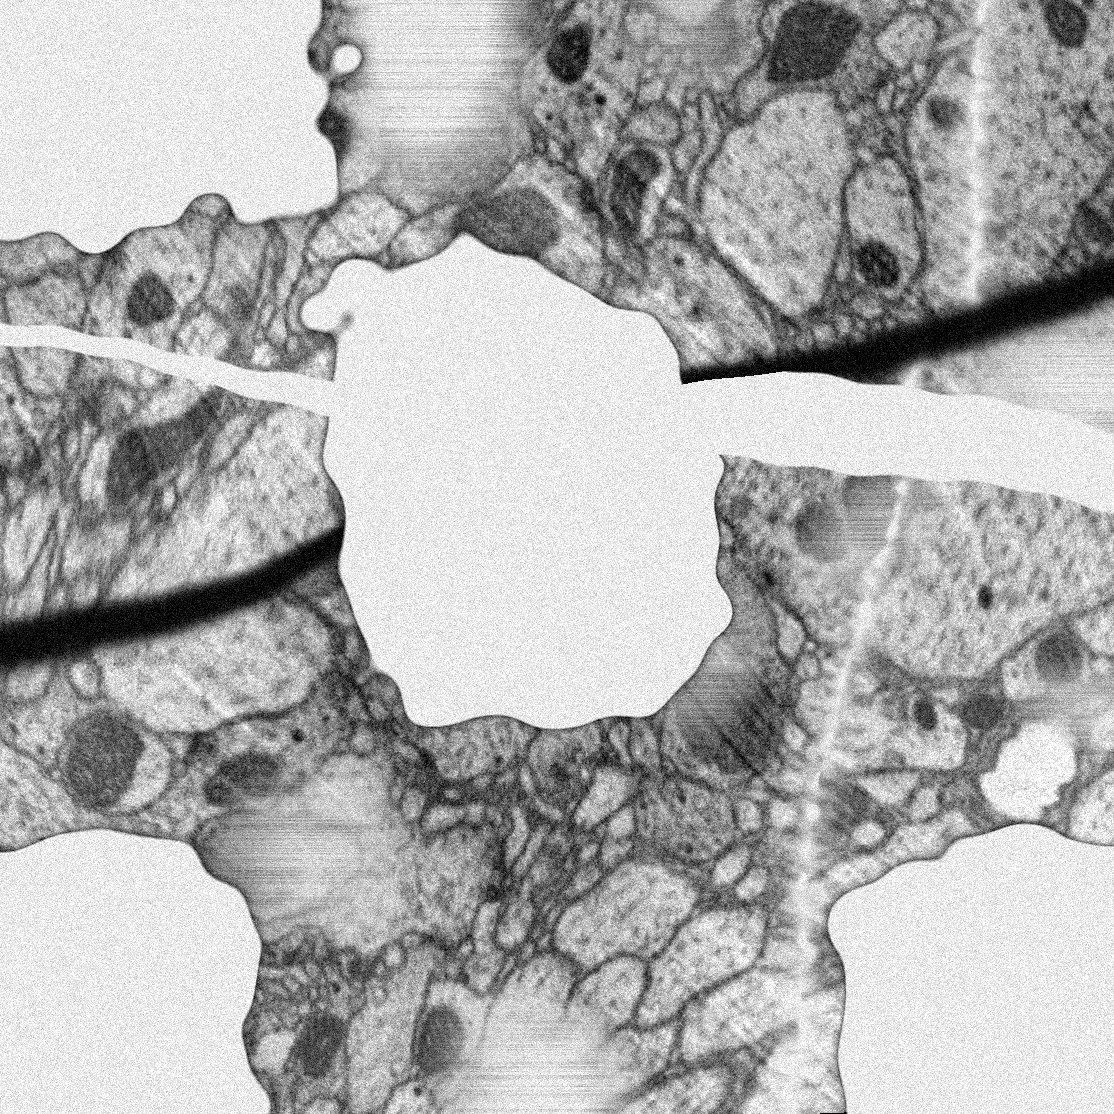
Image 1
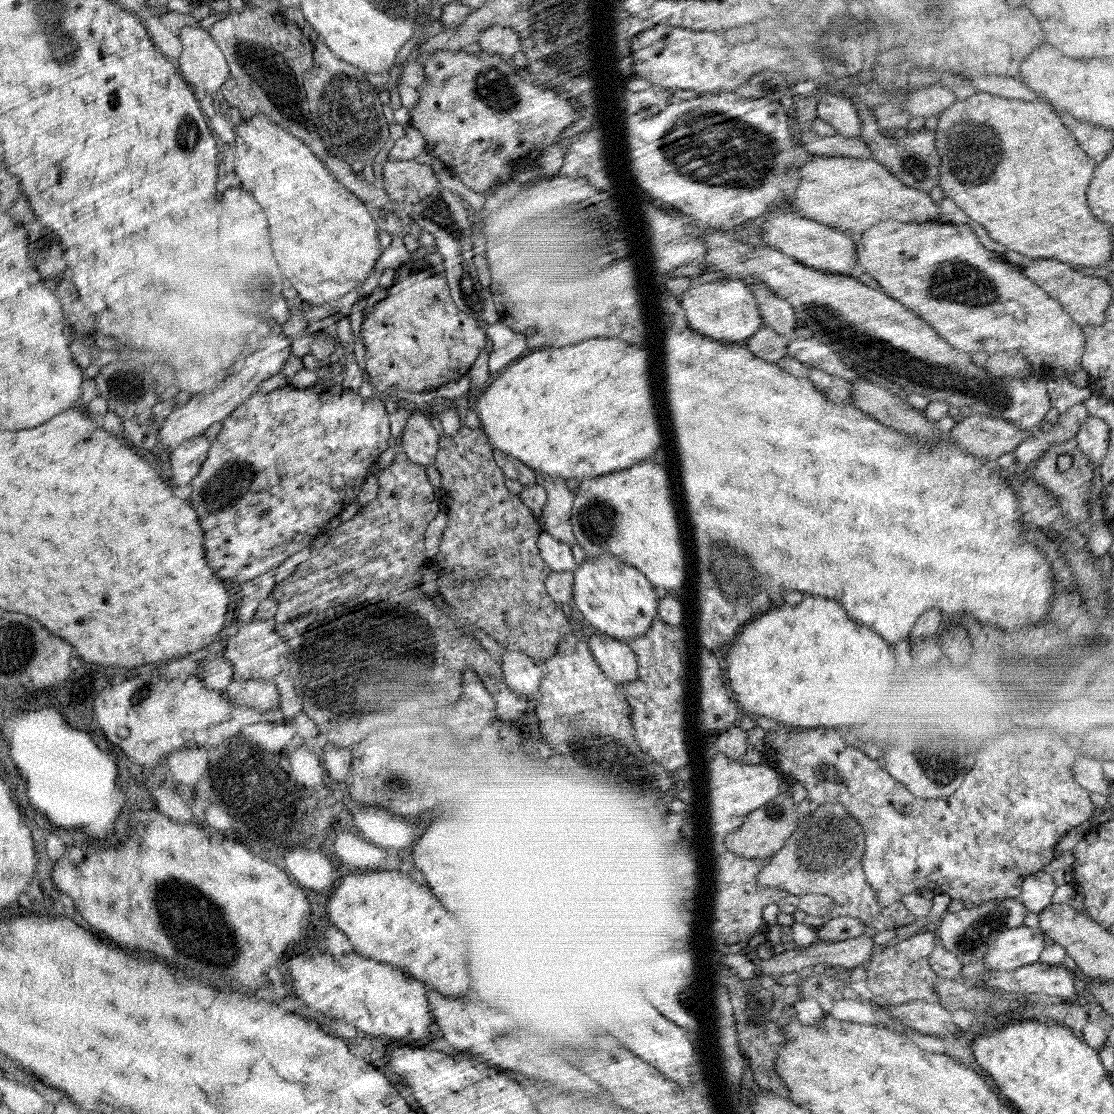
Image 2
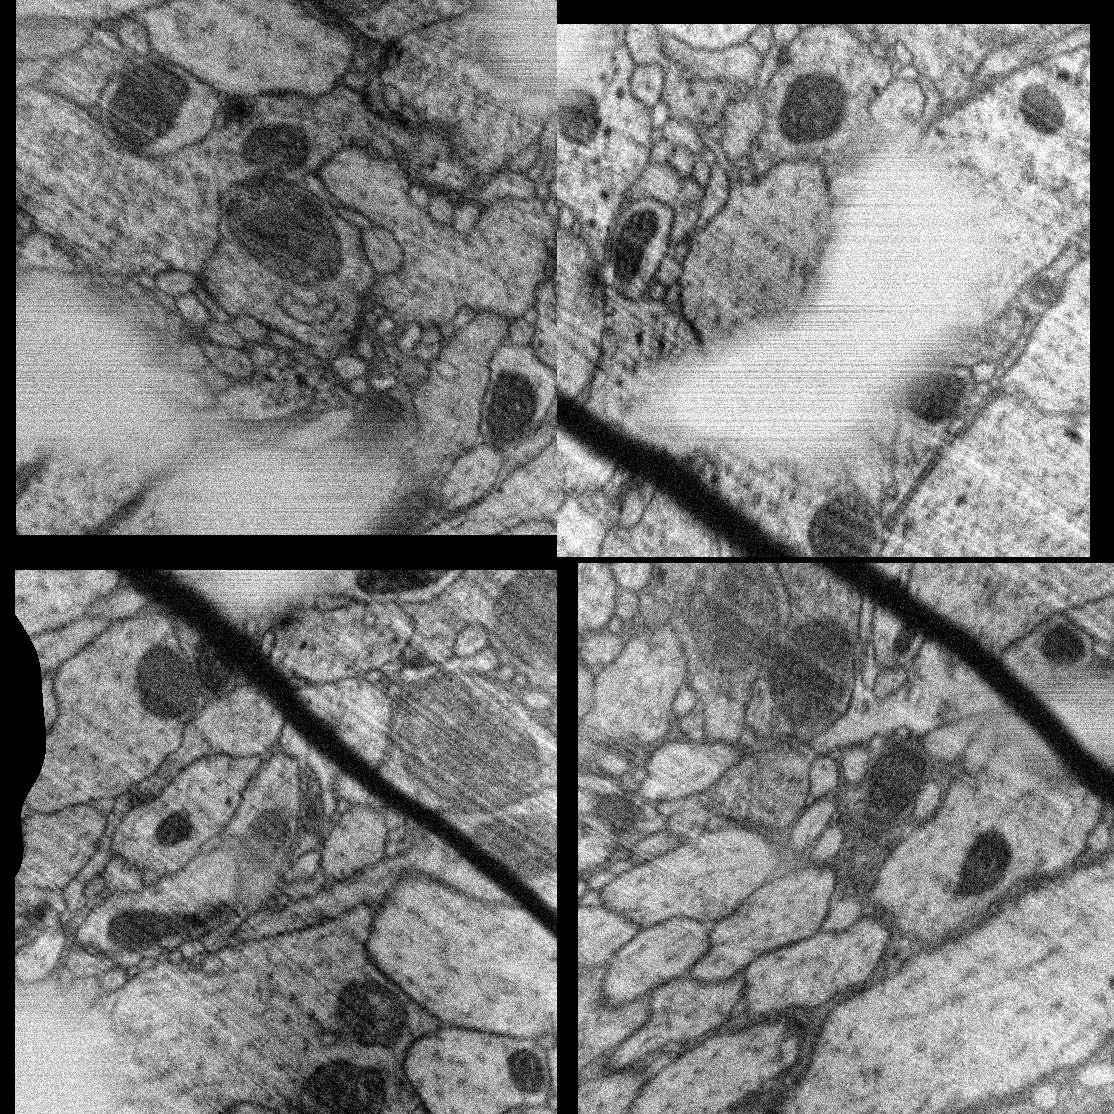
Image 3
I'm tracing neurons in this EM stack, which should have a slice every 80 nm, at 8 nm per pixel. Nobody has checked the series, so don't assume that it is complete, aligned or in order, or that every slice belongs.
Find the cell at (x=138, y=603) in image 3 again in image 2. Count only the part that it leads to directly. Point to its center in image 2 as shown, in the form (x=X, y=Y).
(x=1010, y=89)

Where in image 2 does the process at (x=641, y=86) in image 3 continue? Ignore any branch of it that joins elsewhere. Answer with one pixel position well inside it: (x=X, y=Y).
(x=411, y=77)

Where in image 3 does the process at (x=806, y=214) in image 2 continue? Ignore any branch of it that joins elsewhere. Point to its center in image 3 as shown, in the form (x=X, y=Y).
(x=251, y=719)

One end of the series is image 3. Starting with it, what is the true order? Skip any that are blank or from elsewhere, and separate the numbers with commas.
3, 1, 2

